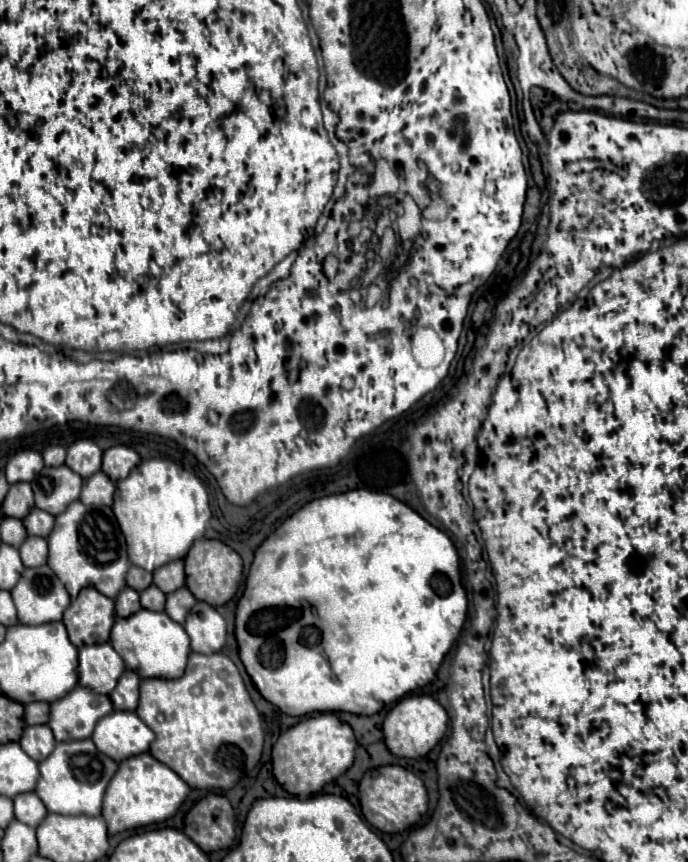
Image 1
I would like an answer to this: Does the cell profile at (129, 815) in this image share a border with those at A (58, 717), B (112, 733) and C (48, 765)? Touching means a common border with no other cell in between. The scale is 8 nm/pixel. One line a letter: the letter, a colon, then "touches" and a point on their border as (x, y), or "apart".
A: apart
B: touches (133, 755)
C: touches (103, 798)

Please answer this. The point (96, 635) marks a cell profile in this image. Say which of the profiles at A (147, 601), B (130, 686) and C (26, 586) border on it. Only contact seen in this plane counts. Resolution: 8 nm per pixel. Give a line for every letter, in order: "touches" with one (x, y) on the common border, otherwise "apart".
A: apart
B: apart
C: touches (65, 610)

